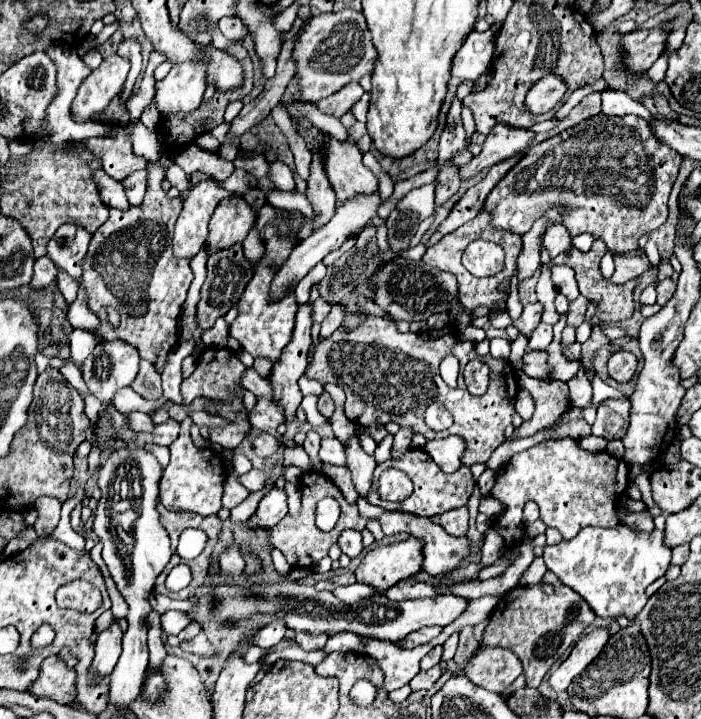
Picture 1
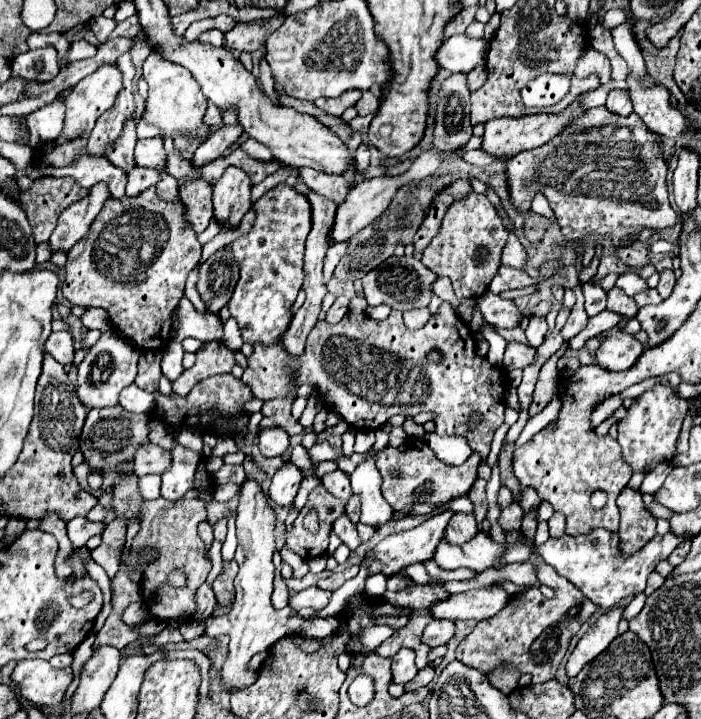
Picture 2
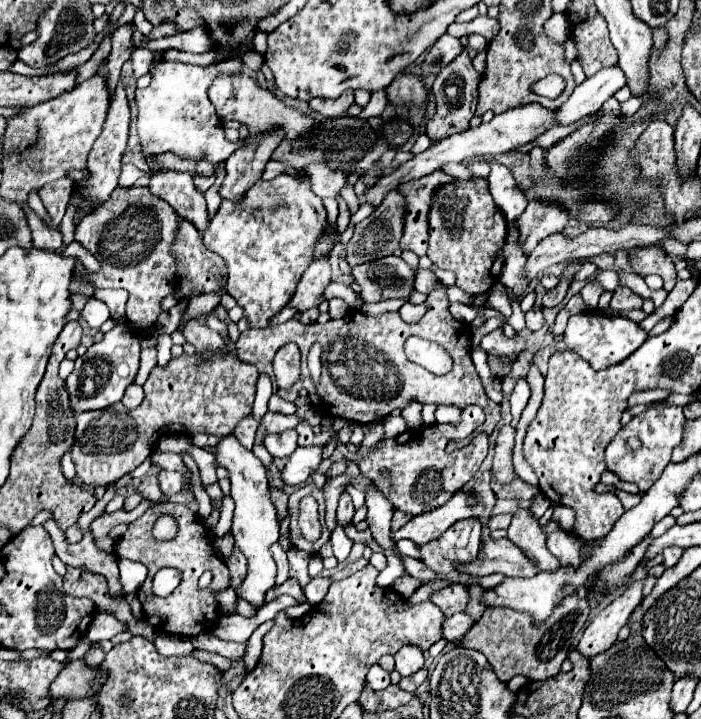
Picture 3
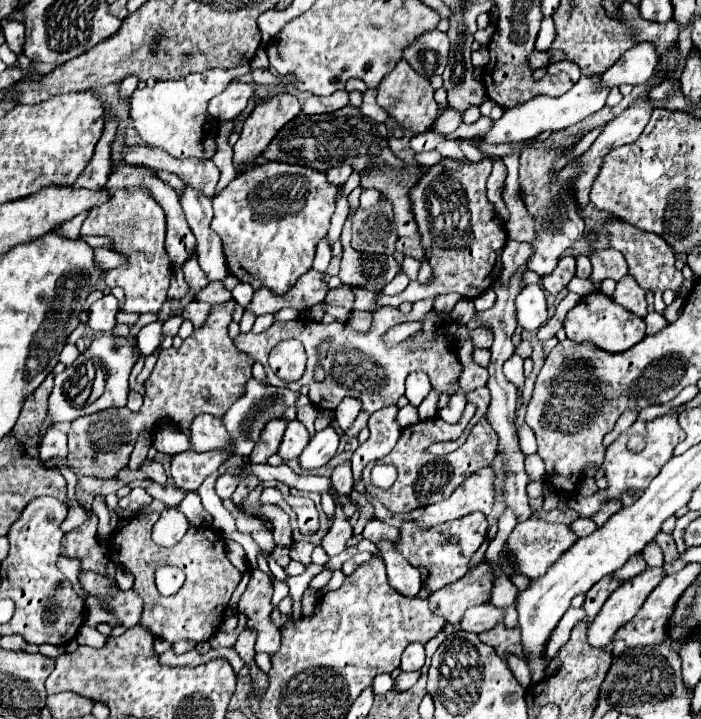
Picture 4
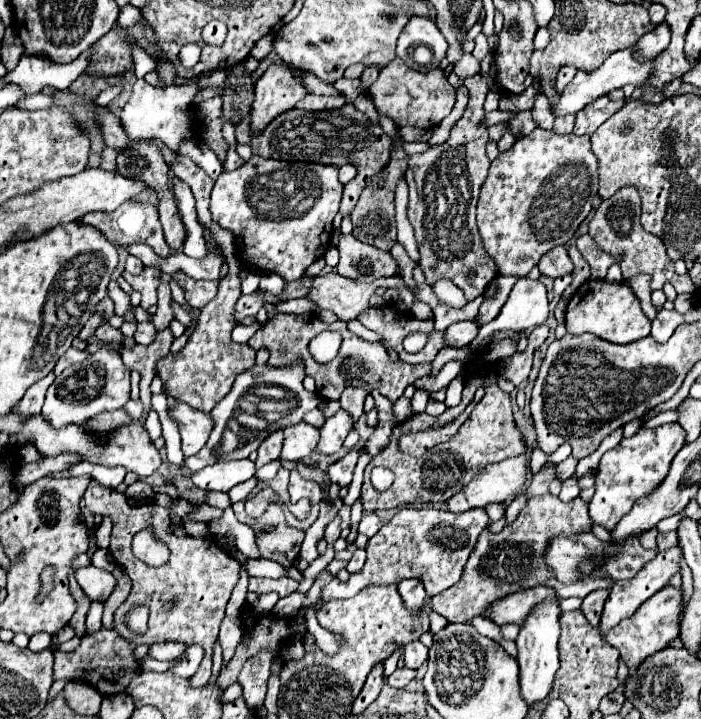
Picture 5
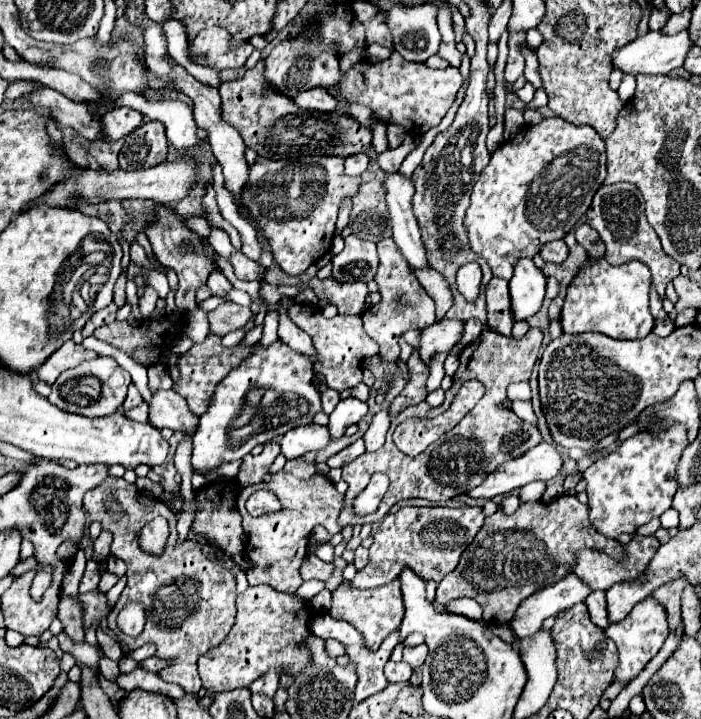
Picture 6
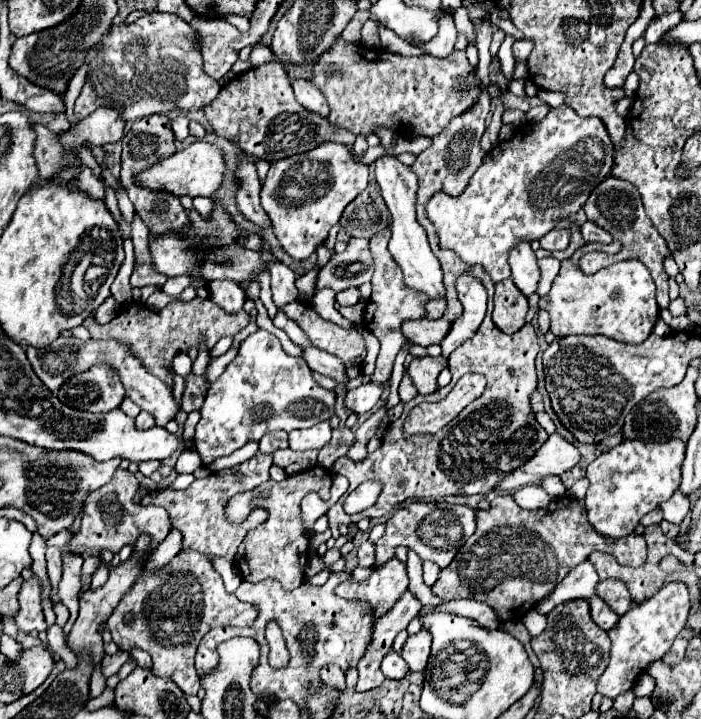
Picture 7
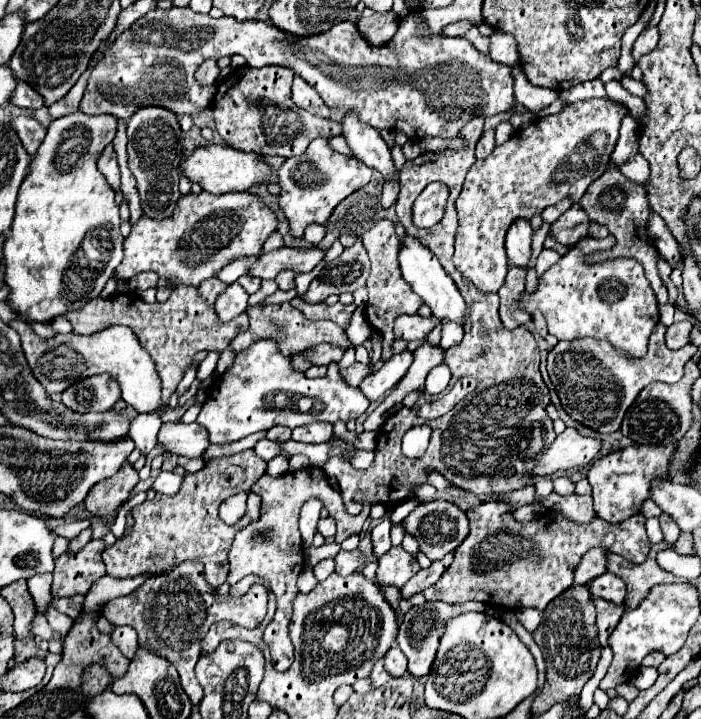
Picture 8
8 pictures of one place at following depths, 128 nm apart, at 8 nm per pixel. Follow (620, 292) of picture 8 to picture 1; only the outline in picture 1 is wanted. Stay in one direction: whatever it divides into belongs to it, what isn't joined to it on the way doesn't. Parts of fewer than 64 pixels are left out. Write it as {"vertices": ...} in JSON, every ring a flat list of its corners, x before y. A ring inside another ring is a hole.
{"vertices":[[620,350,620,352,614,352,610,356,610,360,608,360,608,374,612,378,616,378,618,382,628,382,634,376,636,366,638,366,638,358,632,352]]}

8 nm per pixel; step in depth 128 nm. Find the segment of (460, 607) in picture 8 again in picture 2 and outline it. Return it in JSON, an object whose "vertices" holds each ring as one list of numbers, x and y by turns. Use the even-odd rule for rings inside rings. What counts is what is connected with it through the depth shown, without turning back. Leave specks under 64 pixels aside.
{"vertices":[[400,648,400,652,392,658,392,682,406,684,416,676,418,668,416,668,415,656,412,649]]}

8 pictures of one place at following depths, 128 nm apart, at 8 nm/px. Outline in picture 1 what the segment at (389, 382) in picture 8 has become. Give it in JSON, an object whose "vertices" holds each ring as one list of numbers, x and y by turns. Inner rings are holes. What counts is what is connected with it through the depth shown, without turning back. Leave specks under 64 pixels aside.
{"vertices":[[274,486,258,504,256,516,252,518,250,526,264,526,274,528,288,512,288,496,284,488]]}

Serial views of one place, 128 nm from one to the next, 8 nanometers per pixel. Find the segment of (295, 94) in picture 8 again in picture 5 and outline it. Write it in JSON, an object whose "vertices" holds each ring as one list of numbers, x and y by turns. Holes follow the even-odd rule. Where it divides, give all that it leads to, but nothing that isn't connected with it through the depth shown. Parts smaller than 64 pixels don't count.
{"vertices":[[308,94,306,98,302,98,296,108,302,110,332,110,332,108,340,108,344,106,344,98,334,98,334,96,316,96,316,94]]}

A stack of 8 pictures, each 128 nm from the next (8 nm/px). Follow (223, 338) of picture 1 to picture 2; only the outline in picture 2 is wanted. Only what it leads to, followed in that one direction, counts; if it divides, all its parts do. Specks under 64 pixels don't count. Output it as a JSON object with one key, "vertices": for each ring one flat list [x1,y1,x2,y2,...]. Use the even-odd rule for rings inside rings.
{"vertices":[[184,296,172,316,172,332,170,340,182,342,186,336,198,340,220,340,222,338,222,322,214,314,200,314,192,306,192,302]]}

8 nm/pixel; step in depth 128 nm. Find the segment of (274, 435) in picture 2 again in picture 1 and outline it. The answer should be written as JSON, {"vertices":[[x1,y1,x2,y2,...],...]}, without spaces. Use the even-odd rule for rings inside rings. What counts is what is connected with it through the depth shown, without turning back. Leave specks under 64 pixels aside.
{"vertices":[[262,432,260,436,254,438,254,452,256,452,256,456,260,456,260,458,272,456,278,448,280,448,278,438,272,436,272,434,268,434,268,432]]}

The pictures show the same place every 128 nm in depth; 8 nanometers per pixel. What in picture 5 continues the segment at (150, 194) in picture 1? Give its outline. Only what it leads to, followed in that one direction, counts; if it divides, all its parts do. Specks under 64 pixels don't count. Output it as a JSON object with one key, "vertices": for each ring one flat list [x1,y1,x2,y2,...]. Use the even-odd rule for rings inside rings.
{"vertices":[[126,202,126,208,114,212,90,212,82,218,86,224,102,230,114,244,144,242,160,256,170,256,170,248,164,240,164,232,158,220,158,210,144,202],[144,268,140,276,132,276,132,274,128,274,128,272,122,272,122,276,124,276,124,280,126,280,134,290,138,290,138,292,142,294,140,306,142,306,144,310,156,304,156,288,158,288,158,284,160,284,160,280,158,280,160,270,158,270,158,268]]}

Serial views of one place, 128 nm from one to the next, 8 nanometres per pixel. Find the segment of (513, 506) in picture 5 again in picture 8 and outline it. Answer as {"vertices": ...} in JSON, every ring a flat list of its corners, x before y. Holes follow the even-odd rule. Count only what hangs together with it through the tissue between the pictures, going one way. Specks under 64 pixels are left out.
{"vertices":[[560,476,554,480,554,490,558,494,574,494,574,488,576,488,576,484,568,476]]}

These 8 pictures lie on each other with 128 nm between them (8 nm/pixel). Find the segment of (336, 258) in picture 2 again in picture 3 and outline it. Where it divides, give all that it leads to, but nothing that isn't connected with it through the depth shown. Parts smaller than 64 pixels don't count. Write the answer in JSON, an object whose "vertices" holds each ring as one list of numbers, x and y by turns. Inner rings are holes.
{"vertices":[[314,260,300,278,300,284,288,306,298,312,306,312,308,308,320,306,324,302,324,288,328,284,330,284,330,262]]}

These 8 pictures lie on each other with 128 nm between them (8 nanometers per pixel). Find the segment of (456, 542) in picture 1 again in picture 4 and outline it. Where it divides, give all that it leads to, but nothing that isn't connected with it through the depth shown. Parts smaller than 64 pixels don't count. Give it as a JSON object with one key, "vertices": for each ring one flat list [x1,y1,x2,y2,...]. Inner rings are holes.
{"vertices":[[524,520,518,522,518,526,512,530,512,534,508,536,508,550,514,556,514,562,518,566,520,572,524,572,524,576,530,578,538,578,544,576,544,572,548,572,548,568,578,540,578,536,574,534,574,530,570,526,564,524,548,524,544,520]]}

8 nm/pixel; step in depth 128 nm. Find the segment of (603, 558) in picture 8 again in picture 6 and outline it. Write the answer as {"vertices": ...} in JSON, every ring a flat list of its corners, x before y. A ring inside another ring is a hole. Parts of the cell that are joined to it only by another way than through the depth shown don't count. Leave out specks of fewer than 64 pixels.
{"vertices":[[572,572,558,584,538,590,528,600,524,600,524,604,520,604,510,624,518,638,534,636,546,618,556,616,564,608,570,608,578,602,584,602,590,592,592,592,590,584,580,582,578,576]]}

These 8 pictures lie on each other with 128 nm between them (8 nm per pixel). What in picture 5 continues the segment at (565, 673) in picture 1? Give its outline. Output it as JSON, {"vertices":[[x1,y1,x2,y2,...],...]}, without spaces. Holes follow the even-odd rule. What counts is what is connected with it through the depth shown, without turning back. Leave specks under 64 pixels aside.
{"vertices":[[676,544,676,546,672,546,672,548,664,550,664,552,658,552,658,556,654,560,650,560,632,580,614,582,614,586,610,590,610,596,608,596,606,604,604,604,604,612,602,612,602,622,600,622,602,632,608,632,610,628,614,628,624,618,630,618,642,602,646,602,650,596,654,596,664,586,668,586,672,576,680,572,680,560,682,560,682,548,680,548,680,544]]}

